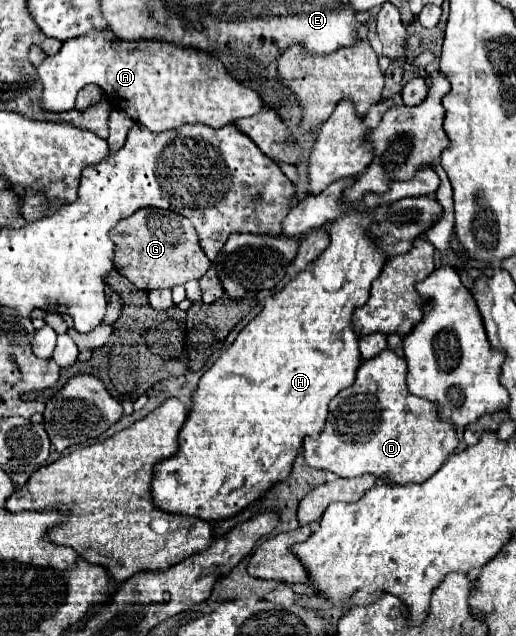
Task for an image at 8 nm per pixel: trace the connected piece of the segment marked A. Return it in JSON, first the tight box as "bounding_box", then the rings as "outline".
{"bounding_box":[37,30,263,132],"outline":[[[111,30],[67,40],[55,56],[43,60],[37,74],[43,84],[43,112],[61,114],[73,110],[77,92],[87,84],[97,84],[103,88],[113,108],[125,110],[135,122],[147,126],[151,132],[171,130],[187,122],[221,128],[263,110],[259,94],[233,80],[217,56],[155,40],[125,42]]]}

